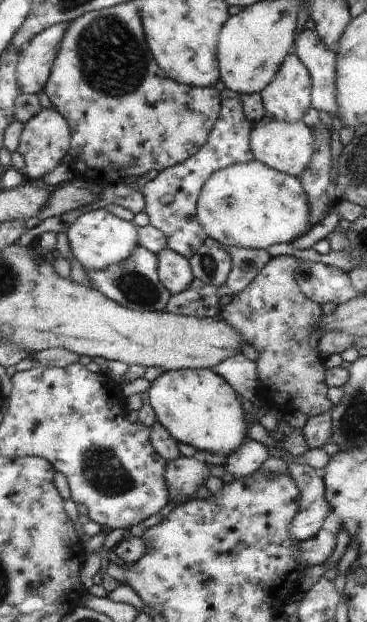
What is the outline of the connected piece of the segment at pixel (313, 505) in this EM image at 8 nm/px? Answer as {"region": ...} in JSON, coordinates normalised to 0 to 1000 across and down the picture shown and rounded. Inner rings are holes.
{"region":[[[787,741],[782,759],[823,793],[812,828],[796,836],[787,854],[801,868],[826,871],[875,852],[877,839],[902,820],[883,799],[883,780],[866,756]]]}

